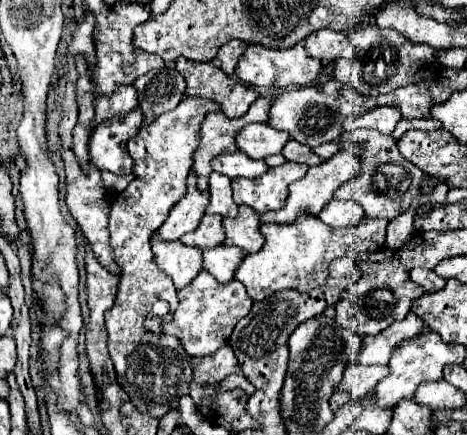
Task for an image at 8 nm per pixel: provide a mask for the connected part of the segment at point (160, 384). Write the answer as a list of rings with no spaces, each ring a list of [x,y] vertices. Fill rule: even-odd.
[[[183,97],[183,101],[173,109],[167,111],[165,115],[159,115],[151,125],[145,125],[133,139],[127,143],[127,151],[133,157],[133,173],[135,179],[127,185],[123,193],[119,193],[111,213],[109,213],[109,233],[111,233],[111,247],[115,249],[115,259],[121,267],[121,285],[119,293],[115,299],[115,305],[105,313],[105,327],[107,327],[107,347],[111,361],[117,371],[117,381],[129,395],[131,403],[155,417],[161,419],[169,409],[177,409],[179,399],[183,395],[189,395],[189,383],[193,381],[191,377],[191,357],[181,349],[181,343],[177,337],[169,335],[157,335],[145,327],[147,313],[151,305],[157,299],[163,299],[167,303],[177,305],[177,289],[173,289],[173,281],[159,271],[159,267],[153,261],[151,253],[151,235],[165,223],[165,217],[169,215],[169,209],[185,195],[185,181],[193,165],[193,151],[197,149],[197,137],[199,137],[199,125],[205,119],[207,113],[211,111],[221,111],[217,101],[213,99],[203,99],[203,97]]]

